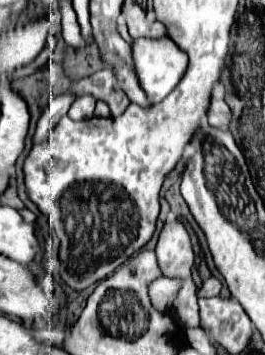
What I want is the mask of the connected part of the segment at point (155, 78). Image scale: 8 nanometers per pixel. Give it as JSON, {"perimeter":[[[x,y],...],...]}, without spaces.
{"perimeter":[[[134,39],[136,73],[150,103],[160,103],[184,77],[188,57],[172,39]]]}

